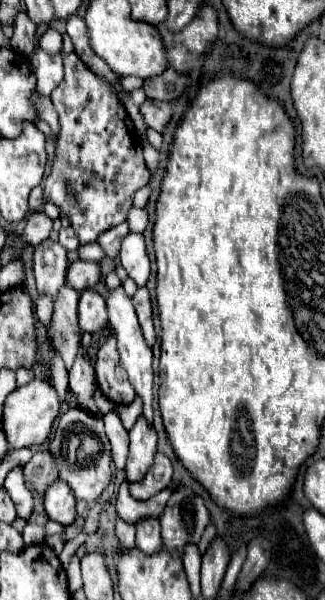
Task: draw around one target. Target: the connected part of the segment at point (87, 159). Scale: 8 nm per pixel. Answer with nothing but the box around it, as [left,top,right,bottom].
[45,53,149,245]

